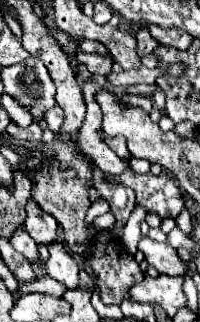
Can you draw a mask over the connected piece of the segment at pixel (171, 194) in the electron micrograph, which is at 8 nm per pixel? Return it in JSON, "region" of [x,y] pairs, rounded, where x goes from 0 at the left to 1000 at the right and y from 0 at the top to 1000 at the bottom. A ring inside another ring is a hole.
{"region":[[[650,519],[600,543],[520,543],[540,568],[600,568],[660,581],[680,593],[680,637],[720,643],[740,661],[780,661],[790,674],[880,680],[920,643],[920,606],[880,568],[880,556],[840,550],[820,531],[800,543],[730,537],[690,543]]]}

